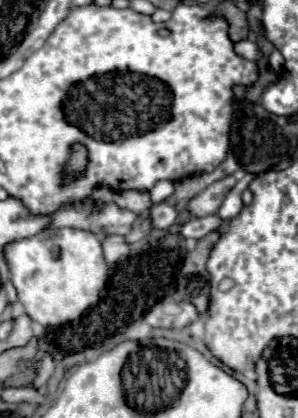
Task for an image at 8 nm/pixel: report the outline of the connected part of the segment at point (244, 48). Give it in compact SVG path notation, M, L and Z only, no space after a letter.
M248 39L234 43L234 51L236 51L240 57L244 57L244 59L250 59L250 61L256 61L256 55L260 55L260 51L258 51L258 45Z

